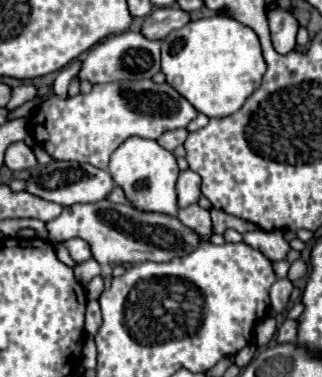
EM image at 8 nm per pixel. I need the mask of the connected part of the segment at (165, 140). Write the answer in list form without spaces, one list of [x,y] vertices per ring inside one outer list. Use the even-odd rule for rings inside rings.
[[[174,129],[174,131],[164,133],[164,135],[158,139],[158,143],[160,143],[164,149],[174,151],[178,145],[182,145],[182,143],[186,141],[186,137],[188,137],[188,129]]]

